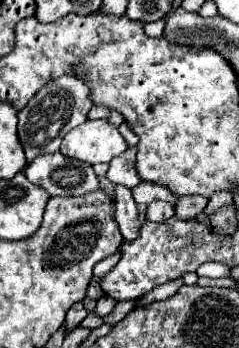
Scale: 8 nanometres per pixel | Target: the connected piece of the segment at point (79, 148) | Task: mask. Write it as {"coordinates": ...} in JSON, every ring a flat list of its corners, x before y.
{"coordinates":[[88,119,64,137,60,153,96,165,110,163,112,157,120,155,126,149,128,145,124,137,118,133,116,125,112,127,112,123,104,119]]}

